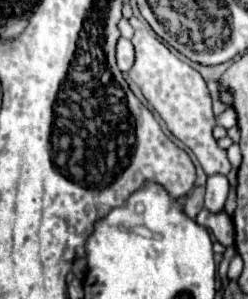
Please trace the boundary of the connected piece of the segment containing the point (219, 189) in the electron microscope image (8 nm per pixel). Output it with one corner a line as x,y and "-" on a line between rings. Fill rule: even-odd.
210,175
206,183
204,207
210,213
222,213
228,195
228,179
224,175

